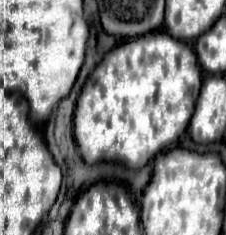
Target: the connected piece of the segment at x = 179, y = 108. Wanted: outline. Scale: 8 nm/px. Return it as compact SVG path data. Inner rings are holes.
M155 30L141 38L129 38L127 42L107 52L87 78L75 106L75 140L83 160L87 164L117 160L129 168L141 168L157 152L175 146L193 114L195 100L201 90L201 80L203 70L191 44L171 38L171 34L165 30Z

